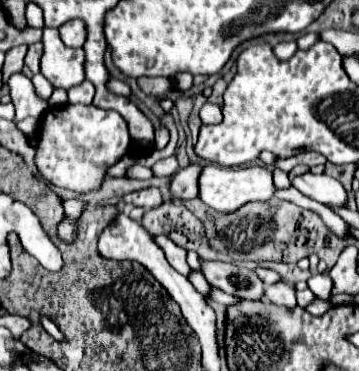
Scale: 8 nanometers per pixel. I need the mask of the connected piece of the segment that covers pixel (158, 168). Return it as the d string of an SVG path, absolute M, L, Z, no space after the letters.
M176 156L158 161L151 168L155 177L171 177L179 169L179 164Z

